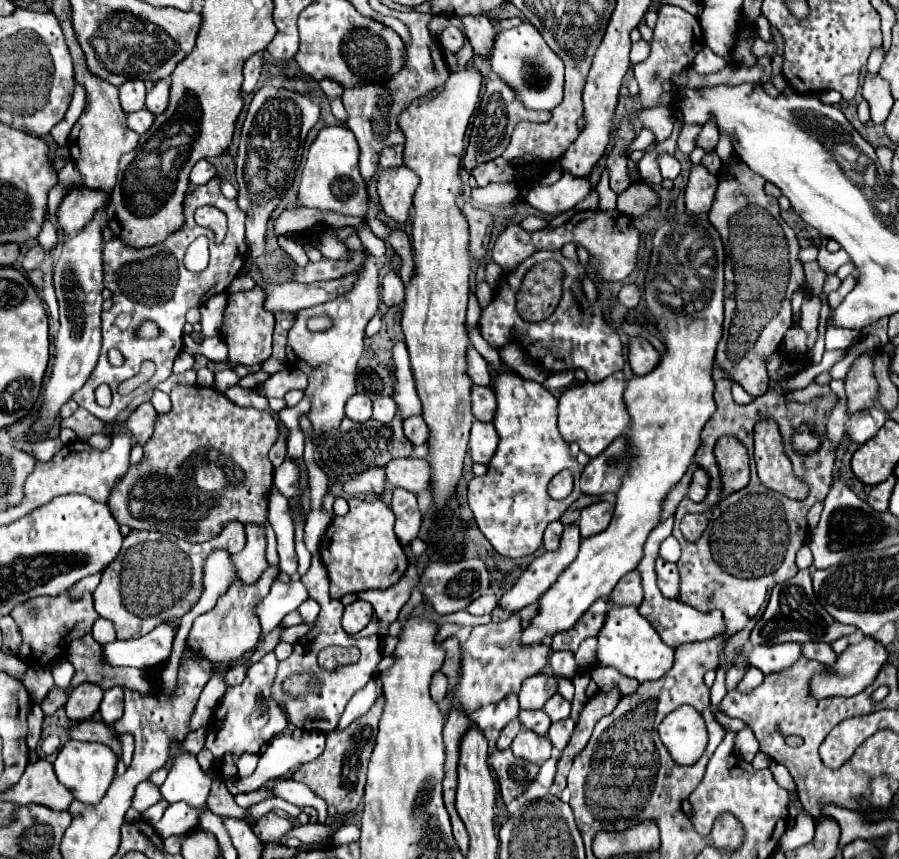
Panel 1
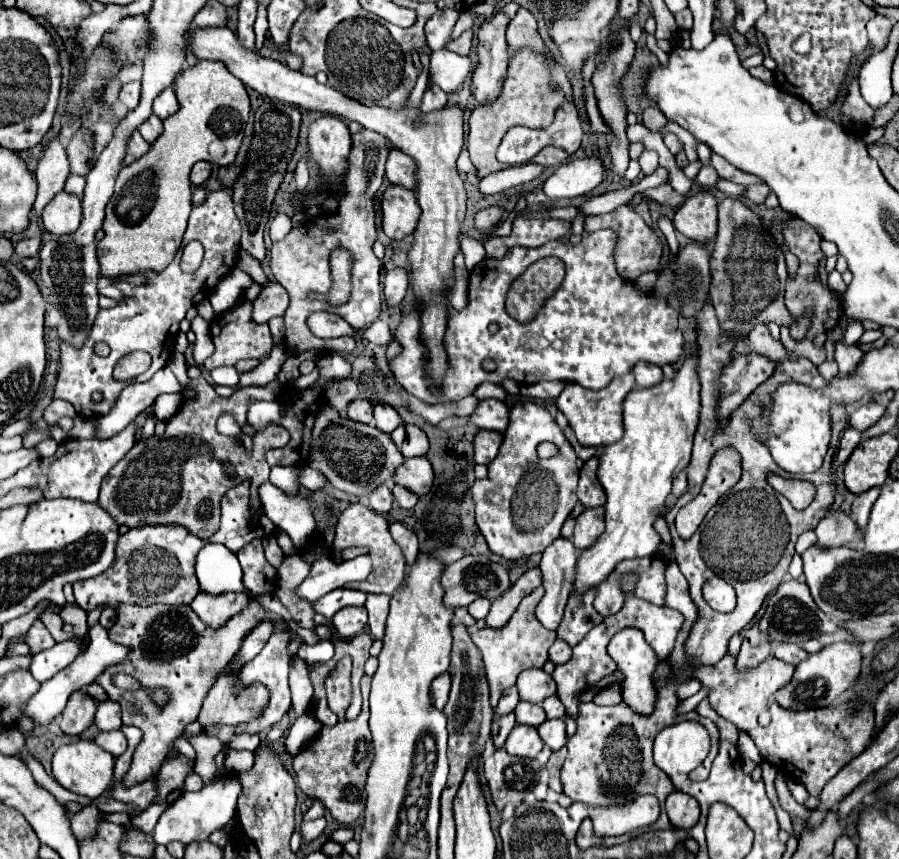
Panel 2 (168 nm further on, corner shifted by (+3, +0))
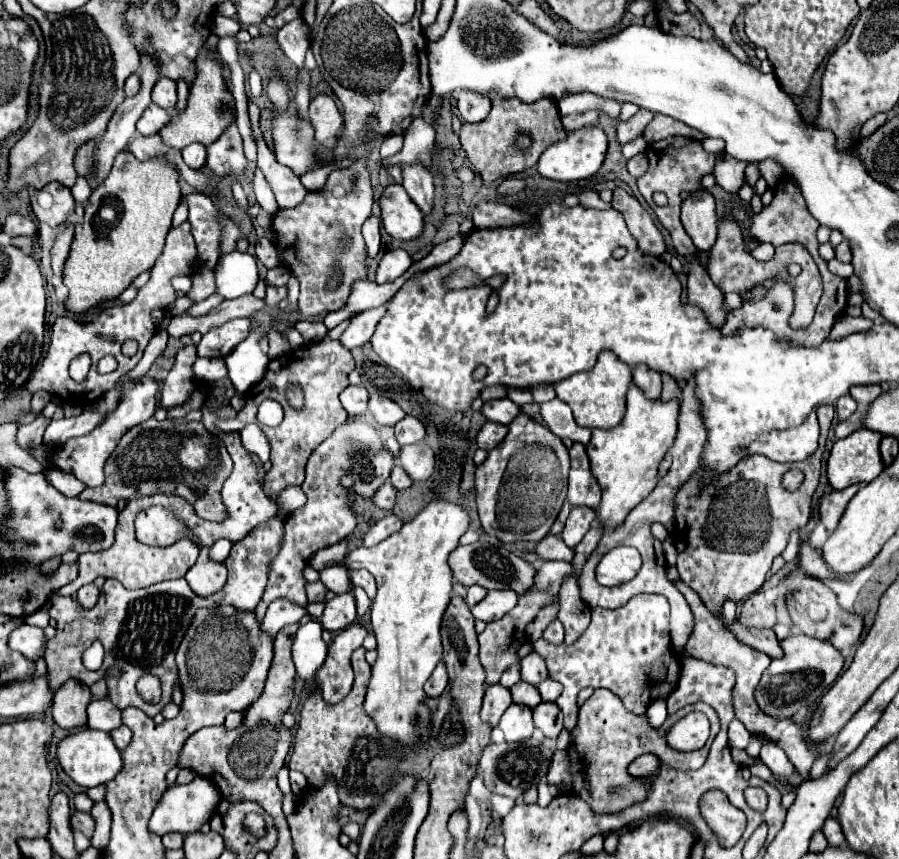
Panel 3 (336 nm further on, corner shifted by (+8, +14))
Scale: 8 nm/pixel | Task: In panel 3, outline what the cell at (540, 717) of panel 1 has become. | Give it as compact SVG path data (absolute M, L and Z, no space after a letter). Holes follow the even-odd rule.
M518 682L510 688L512 692L512 702L514 704L524 704L528 708L534 708L542 702L540 694L538 694L538 688L532 686L532 684L526 684L526 682Z

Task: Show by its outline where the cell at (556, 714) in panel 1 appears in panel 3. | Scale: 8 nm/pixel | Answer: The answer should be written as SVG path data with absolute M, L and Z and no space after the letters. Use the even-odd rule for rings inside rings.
M544 680L538 684L538 690L540 690L540 696L544 702L556 702L556 698L560 696L560 684L556 680Z

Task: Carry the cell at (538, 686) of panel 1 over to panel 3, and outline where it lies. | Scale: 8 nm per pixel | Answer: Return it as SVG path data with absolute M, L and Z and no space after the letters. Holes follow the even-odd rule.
M530 652L528 656L524 656L520 666L522 666L522 680L528 682L528 684L538 686L542 680L548 678L548 670L546 670L544 658L540 654L536 654L536 652Z

